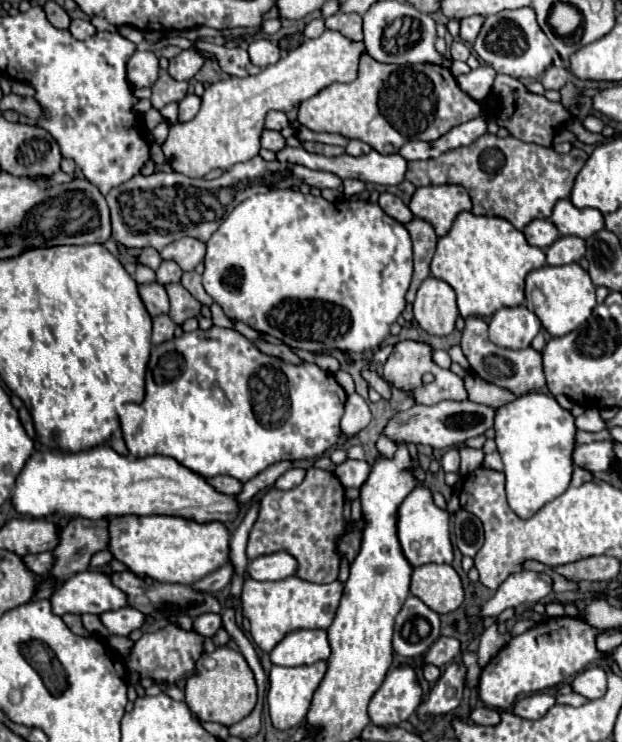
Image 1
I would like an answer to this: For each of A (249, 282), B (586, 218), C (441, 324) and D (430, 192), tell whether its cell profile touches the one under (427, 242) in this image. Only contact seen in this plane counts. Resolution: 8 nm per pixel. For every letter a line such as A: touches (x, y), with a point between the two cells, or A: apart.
A: touches (413, 262)
B: apart
C: touches (418, 288)
D: touches (428, 223)

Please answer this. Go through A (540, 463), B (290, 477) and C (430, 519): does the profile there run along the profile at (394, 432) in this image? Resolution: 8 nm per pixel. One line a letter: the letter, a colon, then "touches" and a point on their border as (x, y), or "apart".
A: touches (494, 418)
B: apart
C: apart

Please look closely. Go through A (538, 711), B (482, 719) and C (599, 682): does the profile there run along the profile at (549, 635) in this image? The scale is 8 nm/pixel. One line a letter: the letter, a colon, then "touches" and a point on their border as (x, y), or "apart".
A: touches (527, 695)
B: touches (492, 707)
C: touches (582, 670)

